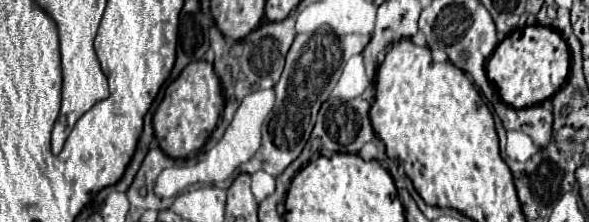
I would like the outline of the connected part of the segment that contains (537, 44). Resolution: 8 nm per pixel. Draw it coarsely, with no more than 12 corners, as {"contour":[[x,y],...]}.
{"contour":[[511,31],[487,77],[517,109],[543,103],[569,75],[563,37]]}

